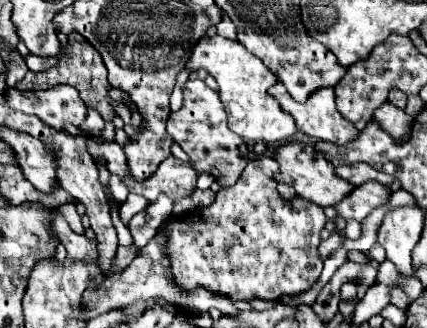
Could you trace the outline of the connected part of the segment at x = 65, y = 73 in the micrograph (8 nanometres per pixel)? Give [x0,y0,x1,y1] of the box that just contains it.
[18,50,116,122]

